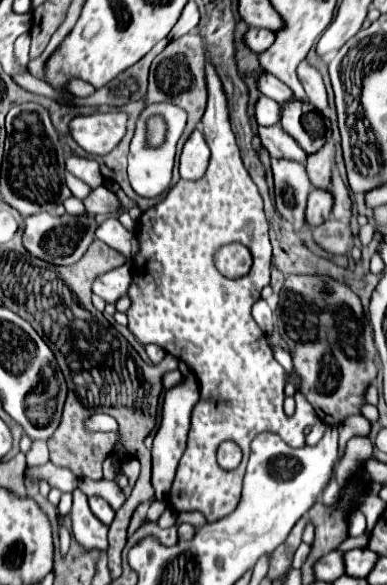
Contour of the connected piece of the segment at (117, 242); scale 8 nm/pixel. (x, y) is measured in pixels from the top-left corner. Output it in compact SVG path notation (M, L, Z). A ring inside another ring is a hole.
M117 217L105 219L105 221L97 227L95 235L97 235L101 241L105 241L109 247L113 247L113 249L117 249L119 253L123 253L123 255L129 259L129 263L131 263L131 259L133 259L135 253L137 253L139 243L137 243L137 239L135 239L135 233L127 231L127 229L119 223Z

